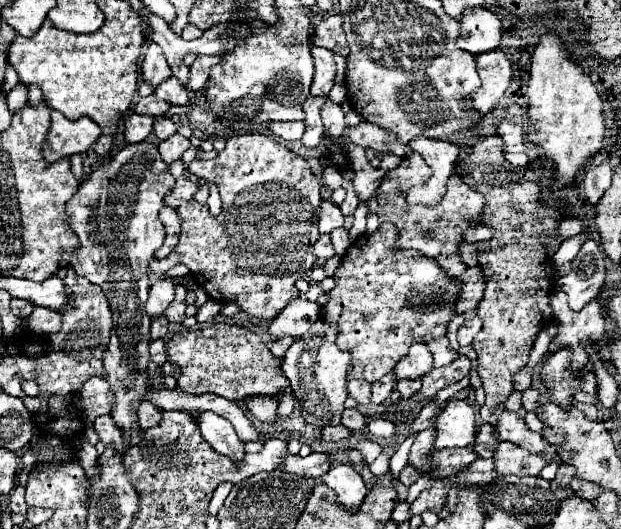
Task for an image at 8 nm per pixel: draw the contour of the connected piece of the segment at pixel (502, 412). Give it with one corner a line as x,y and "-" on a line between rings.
500,403
492,409
492,415
496,415
496,429
500,433
500,439
516,443
528,451
544,451
546,459
552,459
552,447
544,443
544,439
536,431
530,431
516,411
510,411
504,403

